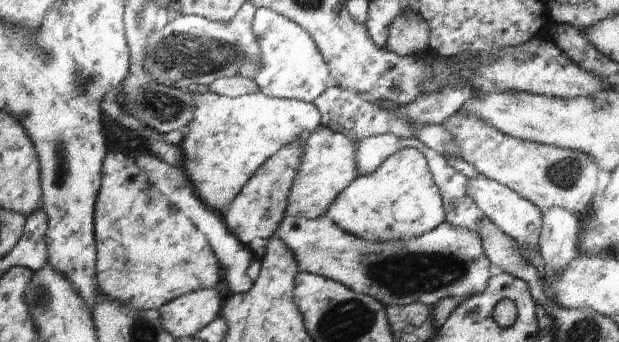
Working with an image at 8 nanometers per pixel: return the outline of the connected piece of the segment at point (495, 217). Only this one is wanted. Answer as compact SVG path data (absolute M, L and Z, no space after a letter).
M477 174L475 178L469 178L466 183L467 195L473 200L473 203L482 211L491 223L494 223L505 235L514 239L517 245L531 247L529 249L531 258L538 258L538 235L542 226L542 215L538 207L535 207L530 201L519 197L508 187L487 179L484 175Z

